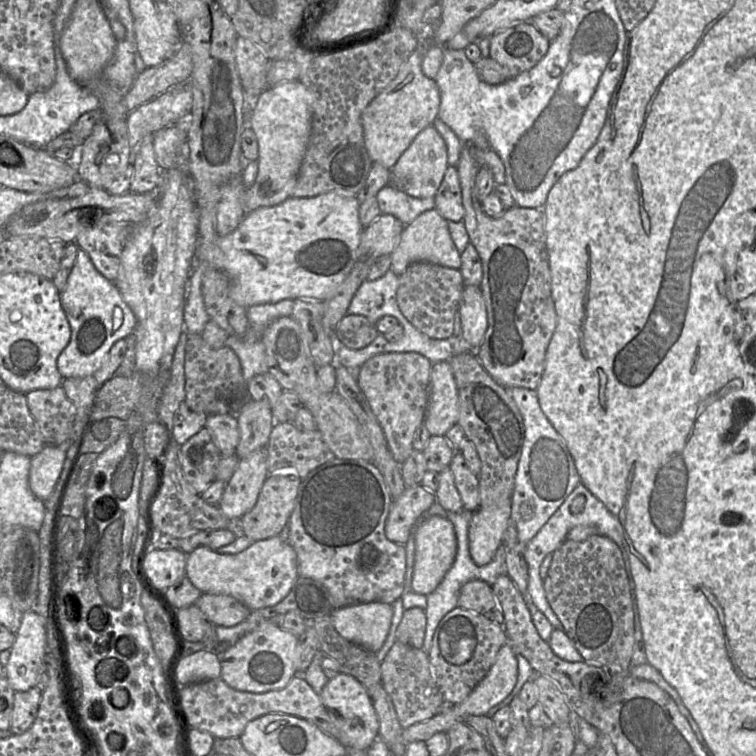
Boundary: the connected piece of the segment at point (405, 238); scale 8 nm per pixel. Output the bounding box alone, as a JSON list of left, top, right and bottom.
[391,209,461,276]

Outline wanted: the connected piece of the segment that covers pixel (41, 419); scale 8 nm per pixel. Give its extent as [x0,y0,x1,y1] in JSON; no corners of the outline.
[26,386,75,445]

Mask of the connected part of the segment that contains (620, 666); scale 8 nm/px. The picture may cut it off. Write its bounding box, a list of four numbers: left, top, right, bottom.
[543,534,635,677]

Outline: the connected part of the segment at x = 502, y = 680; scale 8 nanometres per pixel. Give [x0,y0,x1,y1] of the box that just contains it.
[402,642,518,744]

